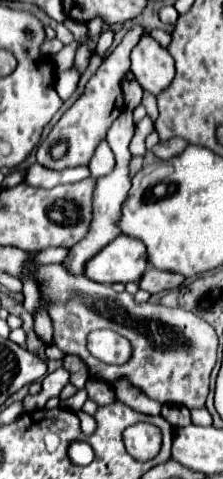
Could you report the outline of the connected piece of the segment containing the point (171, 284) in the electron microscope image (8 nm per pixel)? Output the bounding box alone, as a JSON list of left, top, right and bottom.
[140,267,184,295]

